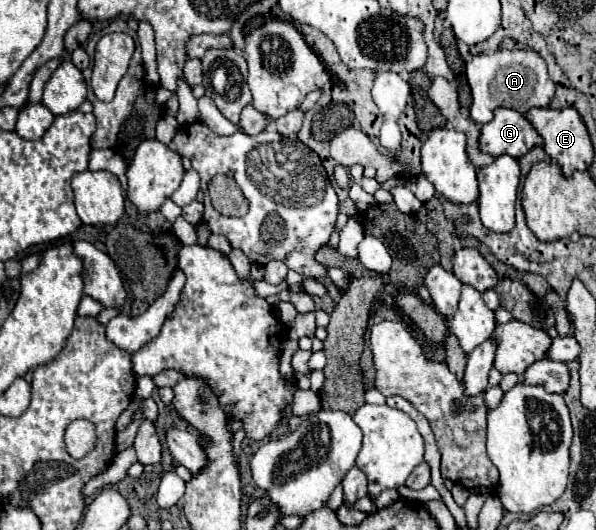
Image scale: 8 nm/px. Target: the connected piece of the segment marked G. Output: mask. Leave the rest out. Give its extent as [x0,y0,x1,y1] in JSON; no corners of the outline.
[480,108,542,156]

